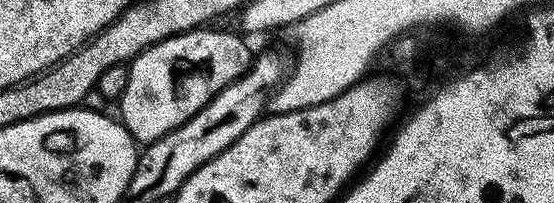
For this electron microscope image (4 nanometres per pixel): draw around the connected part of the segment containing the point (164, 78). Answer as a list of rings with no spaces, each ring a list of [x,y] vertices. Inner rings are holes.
[[[201,28],[188,30],[186,33],[168,37],[158,44],[144,49],[128,66],[126,88],[118,99],[120,105],[120,121],[130,132],[133,141],[140,144],[156,142],[174,128],[180,127],[192,115],[211,100],[223,87],[229,86],[251,69],[254,52],[240,36],[226,30]]]

